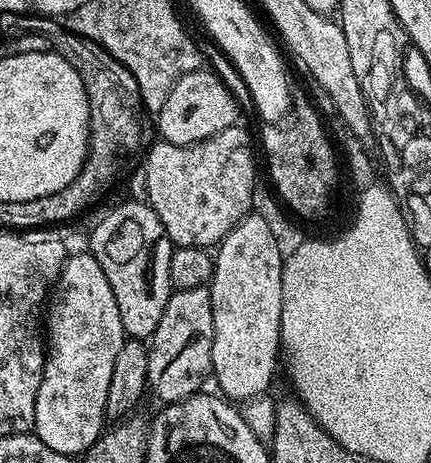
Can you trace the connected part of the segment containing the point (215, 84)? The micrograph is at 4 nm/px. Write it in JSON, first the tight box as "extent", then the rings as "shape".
{"extent":[158,70,240,144],"shape":[[[201,70],[186,74],[170,90],[166,106],[158,114],[159,139],[165,144],[197,144],[222,130],[233,127],[240,116],[240,108],[232,92],[212,72]]]}

